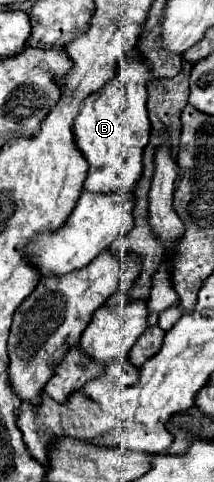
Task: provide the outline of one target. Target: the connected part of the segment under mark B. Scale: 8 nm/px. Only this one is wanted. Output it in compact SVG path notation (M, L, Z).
M132 50L120 62L116 76L102 90L84 98L80 114L74 120L74 142L90 166L84 182L84 190L88 192L132 194L132 186L142 174L142 150L150 136L150 120L146 116L146 84L150 74L146 74L146 66L134 54L138 50Z

